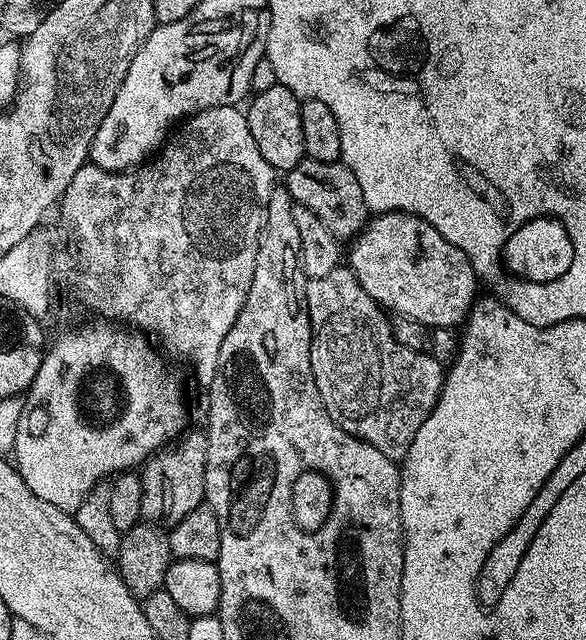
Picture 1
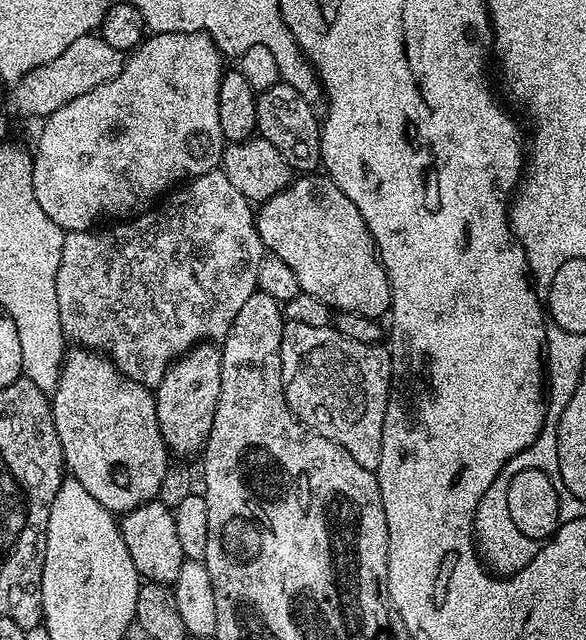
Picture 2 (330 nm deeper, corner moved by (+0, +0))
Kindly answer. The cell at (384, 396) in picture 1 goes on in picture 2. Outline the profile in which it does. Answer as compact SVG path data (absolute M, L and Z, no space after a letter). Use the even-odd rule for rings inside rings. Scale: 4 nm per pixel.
M287 321L282 330L282 382L288 408L307 428L319 436L342 446L366 470L376 471L382 458L382 430L388 409L388 394L392 391L392 357L380 344L354 342L335 328L308 326L303 322Z

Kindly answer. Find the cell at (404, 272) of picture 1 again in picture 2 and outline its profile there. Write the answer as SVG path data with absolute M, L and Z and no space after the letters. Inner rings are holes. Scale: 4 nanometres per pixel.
M300 174L293 179L288 187L283 188L278 194L274 194L274 198L263 201L259 205L256 212L256 229L262 238L265 249L271 255L282 258L282 262L286 262L286 266L290 266L290 270L294 270L294 278L298 278L298 286L301 292L312 294L314 298L320 299L328 304L330 309L336 312L353 312L354 314L362 314L363 316L371 316L380 318L389 311L390 308L390 289L388 287L388 275L382 266L380 256L376 252L376 243L370 234L368 224L362 218L362 214L358 210L358 206L354 202L350 202L350 198L346 198L346 194L342 190L338 190L338 186L326 174Z

